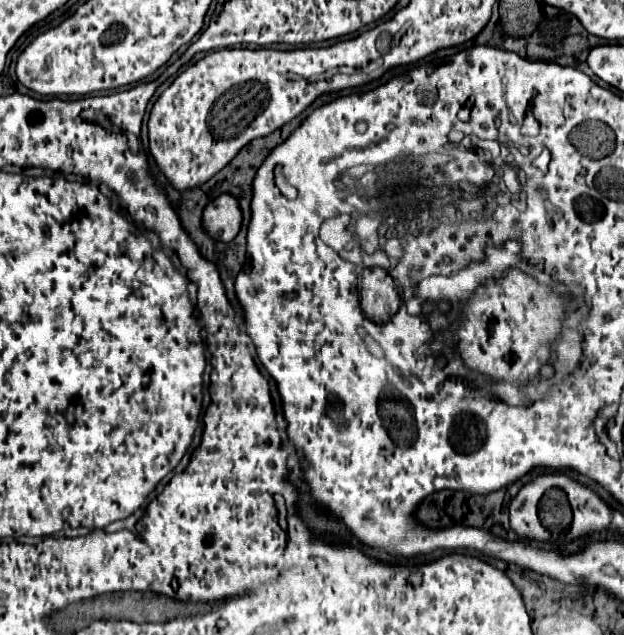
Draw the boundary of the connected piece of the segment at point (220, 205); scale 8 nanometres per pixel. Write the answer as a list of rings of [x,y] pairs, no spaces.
[[[223,194],[203,210],[203,230],[219,242],[231,242],[241,228],[241,210],[231,194]]]

